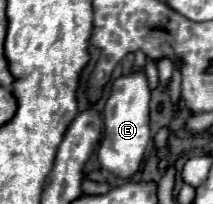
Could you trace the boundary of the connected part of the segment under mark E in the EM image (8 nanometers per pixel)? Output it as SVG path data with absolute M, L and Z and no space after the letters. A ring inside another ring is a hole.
M134 72L114 80L112 94L104 108L104 136L98 144L100 168L118 176L132 178L142 164L144 150L150 140L150 88L142 72Z

